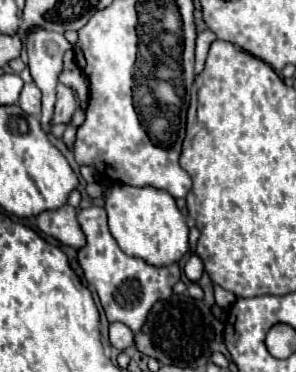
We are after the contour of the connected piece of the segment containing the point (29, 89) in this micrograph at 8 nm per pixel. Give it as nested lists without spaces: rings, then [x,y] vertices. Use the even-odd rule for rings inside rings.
[[[34,82],[24,84],[22,94],[20,94],[20,108],[22,108],[24,112],[28,112],[28,114],[40,116],[40,110],[42,110],[42,106],[40,106],[40,96],[42,96],[42,92],[40,92],[40,88],[38,88]]]

